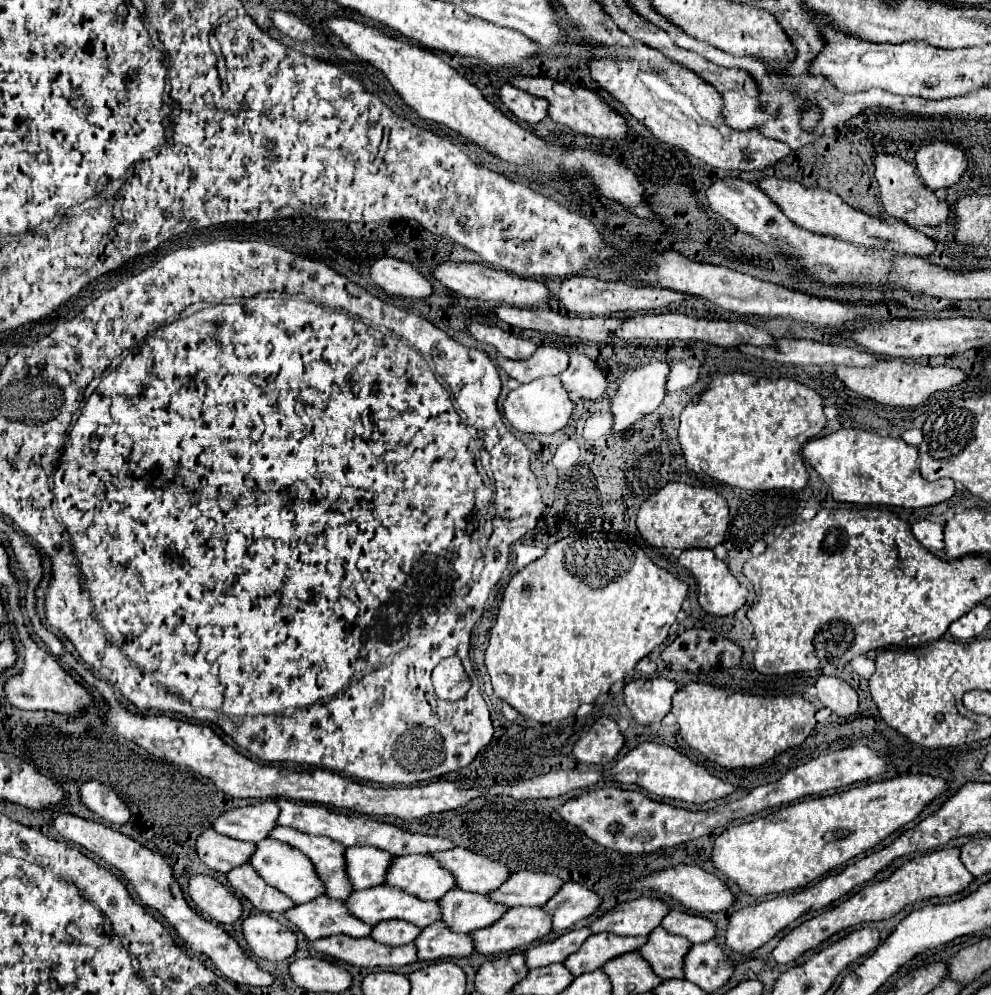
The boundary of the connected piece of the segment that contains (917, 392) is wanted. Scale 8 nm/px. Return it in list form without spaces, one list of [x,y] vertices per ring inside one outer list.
[[[878,360],[874,366],[864,366],[864,368],[846,368],[840,366],[836,368],[836,376],[850,388],[852,392],[872,398],[880,404],[886,406],[904,406],[904,408],[914,408],[926,402],[934,392],[948,390],[964,380],[970,380],[972,374],[960,370],[960,368],[950,368],[950,366],[930,366],[930,364],[910,364],[904,360]]]

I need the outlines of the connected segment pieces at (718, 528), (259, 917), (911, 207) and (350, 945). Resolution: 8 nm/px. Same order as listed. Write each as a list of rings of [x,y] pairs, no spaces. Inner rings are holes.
[[[670,482],[640,506],[636,526],[640,536],[662,554],[688,548],[714,548],[722,544],[728,528],[728,504],[714,490]]]
[[[252,914],[244,920],[244,938],[250,950],[264,960],[286,960],[296,952],[296,934],[270,918],[268,914]]]
[[[882,152],[874,154],[872,160],[876,168],[874,174],[880,184],[880,200],[890,216],[908,222],[912,226],[938,226],[948,220],[948,204],[944,200],[940,202],[932,190],[922,186],[914,162],[908,162],[896,154],[882,154]]]
[[[330,936],[322,940],[310,942],[322,954],[328,954],[350,966],[366,966],[366,968],[390,968],[390,966],[406,966],[416,962],[416,946],[384,946],[372,938],[350,938],[350,936]]]

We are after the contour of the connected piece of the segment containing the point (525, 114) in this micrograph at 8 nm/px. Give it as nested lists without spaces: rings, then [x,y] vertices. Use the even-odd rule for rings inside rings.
[[[510,84],[500,88],[500,102],[504,102],[504,106],[522,122],[536,124],[546,118],[546,100],[536,100],[536,96],[530,96],[528,92],[522,92]]]

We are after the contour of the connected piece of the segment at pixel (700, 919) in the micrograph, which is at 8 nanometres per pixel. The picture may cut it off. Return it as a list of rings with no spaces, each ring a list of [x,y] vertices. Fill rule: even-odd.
[[[680,910],[668,912],[668,916],[662,920],[662,928],[670,934],[688,938],[692,944],[702,944],[716,936],[714,922],[710,922],[704,916],[688,914],[688,912],[680,912]]]

